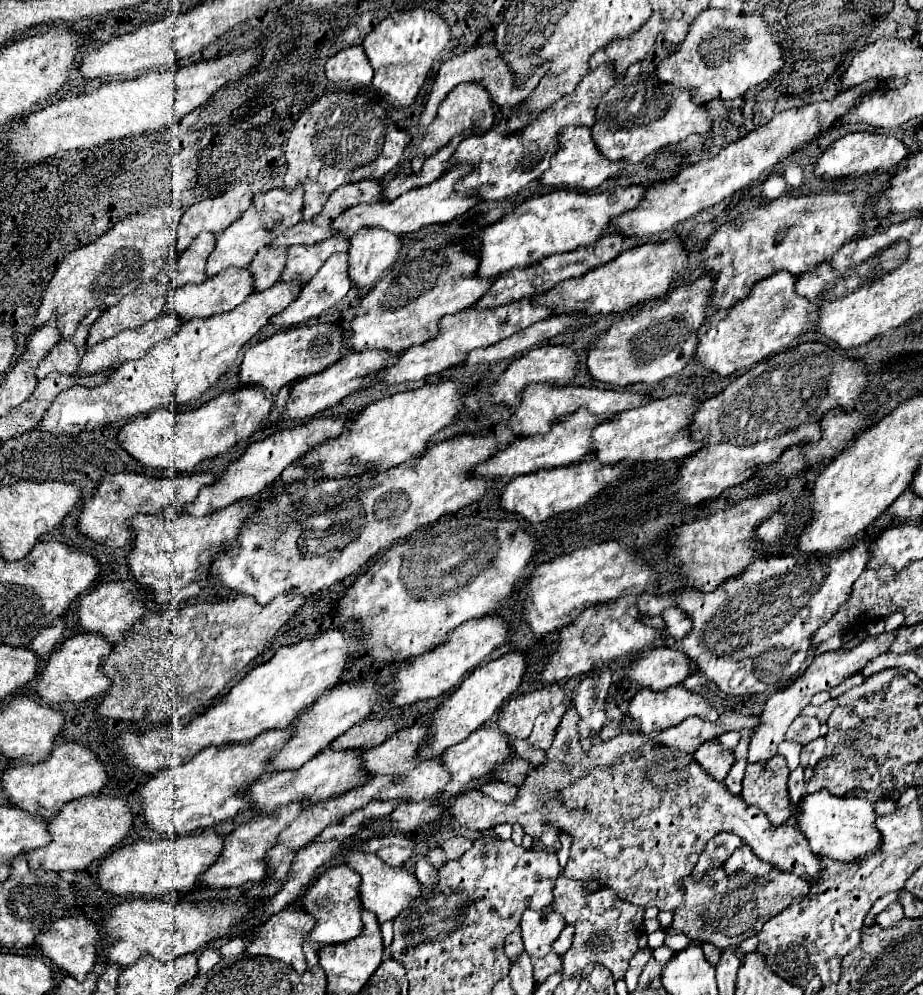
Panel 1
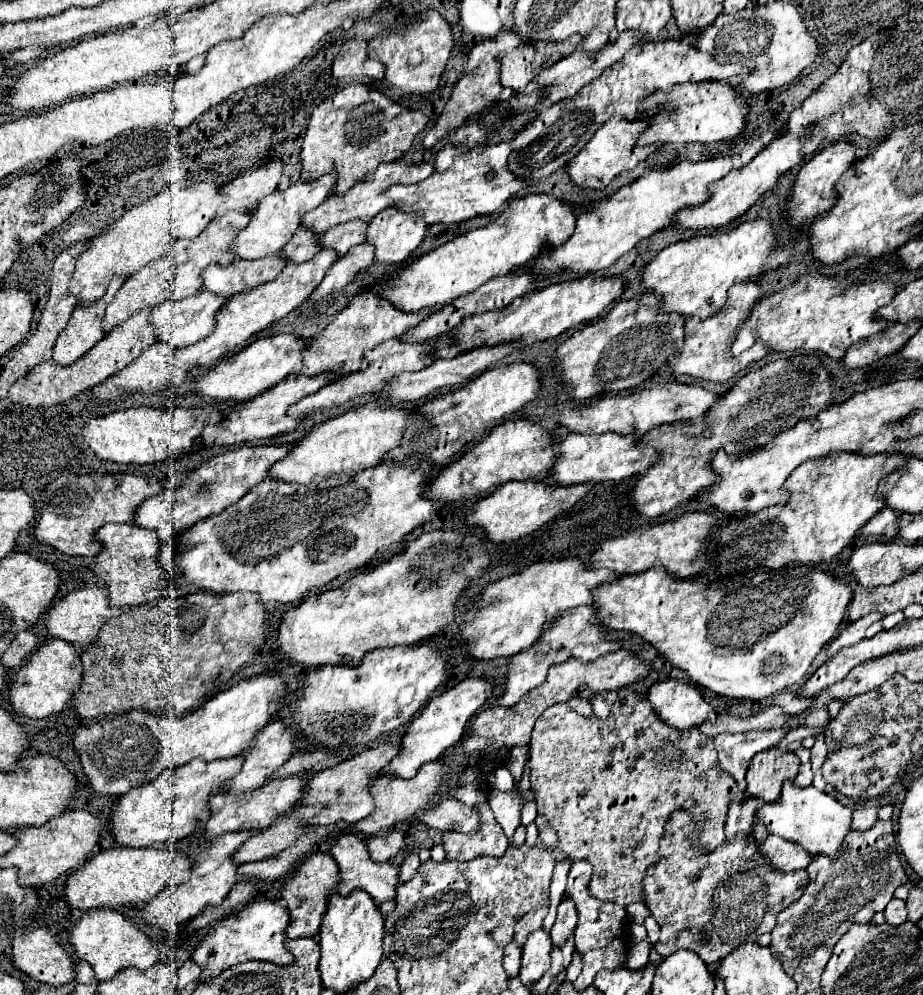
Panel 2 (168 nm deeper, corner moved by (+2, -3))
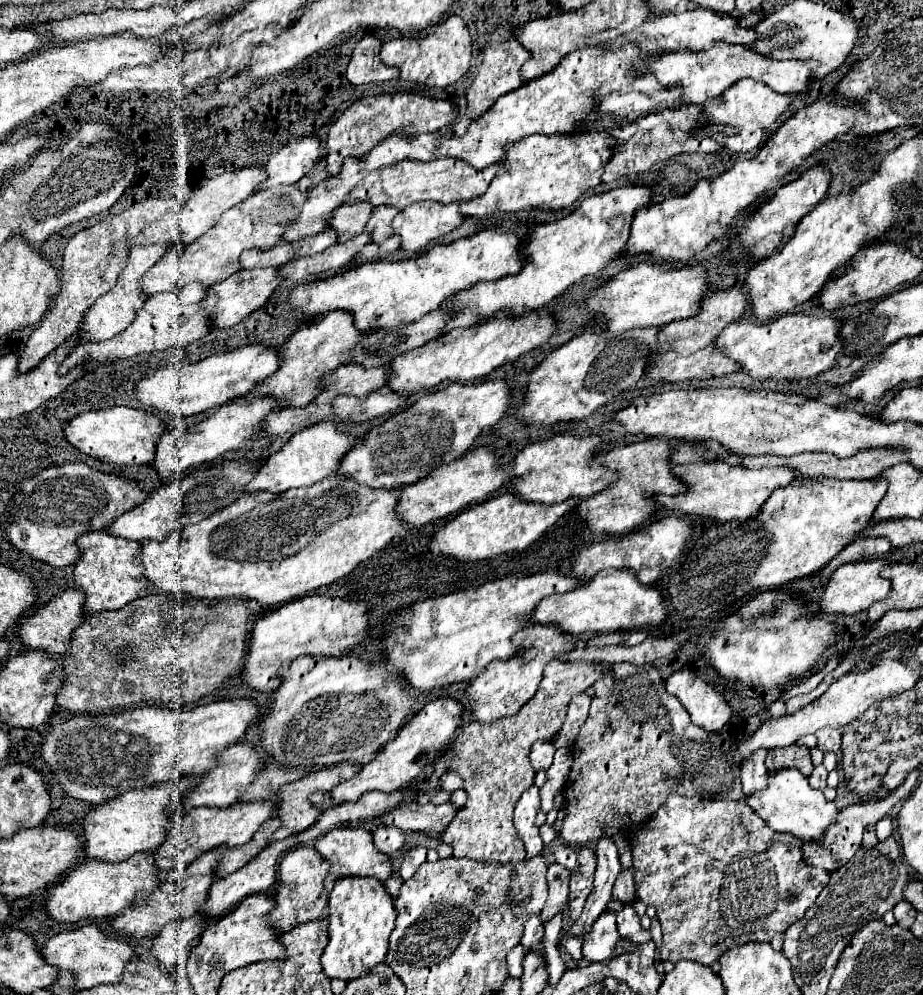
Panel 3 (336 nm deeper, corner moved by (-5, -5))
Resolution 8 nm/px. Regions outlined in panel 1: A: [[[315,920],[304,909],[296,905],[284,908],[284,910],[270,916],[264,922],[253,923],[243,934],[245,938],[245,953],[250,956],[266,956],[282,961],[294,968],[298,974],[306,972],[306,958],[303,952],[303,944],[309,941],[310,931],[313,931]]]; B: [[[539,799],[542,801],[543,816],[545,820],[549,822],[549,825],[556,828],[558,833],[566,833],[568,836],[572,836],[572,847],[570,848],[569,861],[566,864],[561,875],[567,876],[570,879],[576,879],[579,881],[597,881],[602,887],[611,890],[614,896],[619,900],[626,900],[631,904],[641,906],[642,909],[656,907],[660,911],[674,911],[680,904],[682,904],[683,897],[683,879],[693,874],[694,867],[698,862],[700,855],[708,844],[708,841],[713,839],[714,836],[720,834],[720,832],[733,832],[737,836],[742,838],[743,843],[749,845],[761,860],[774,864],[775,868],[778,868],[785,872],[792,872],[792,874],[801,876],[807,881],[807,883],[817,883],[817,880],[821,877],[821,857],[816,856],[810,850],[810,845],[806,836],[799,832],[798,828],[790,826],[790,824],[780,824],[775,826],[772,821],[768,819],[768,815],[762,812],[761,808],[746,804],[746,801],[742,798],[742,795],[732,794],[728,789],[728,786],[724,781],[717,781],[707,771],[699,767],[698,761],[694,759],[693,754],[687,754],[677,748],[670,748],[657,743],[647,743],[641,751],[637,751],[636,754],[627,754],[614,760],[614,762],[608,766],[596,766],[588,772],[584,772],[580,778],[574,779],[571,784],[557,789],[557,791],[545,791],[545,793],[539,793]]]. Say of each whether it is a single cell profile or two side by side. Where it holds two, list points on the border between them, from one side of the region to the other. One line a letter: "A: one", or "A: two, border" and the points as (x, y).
A: one
B: one

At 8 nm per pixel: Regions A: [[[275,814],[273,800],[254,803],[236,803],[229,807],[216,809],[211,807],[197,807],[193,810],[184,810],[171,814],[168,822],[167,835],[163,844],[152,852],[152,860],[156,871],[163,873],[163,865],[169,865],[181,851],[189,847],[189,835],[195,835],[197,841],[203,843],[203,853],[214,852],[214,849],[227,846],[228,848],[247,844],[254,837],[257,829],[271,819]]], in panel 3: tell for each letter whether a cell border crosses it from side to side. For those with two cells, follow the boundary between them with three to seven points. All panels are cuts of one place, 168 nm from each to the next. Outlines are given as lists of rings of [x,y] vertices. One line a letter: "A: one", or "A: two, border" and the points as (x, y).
A: one

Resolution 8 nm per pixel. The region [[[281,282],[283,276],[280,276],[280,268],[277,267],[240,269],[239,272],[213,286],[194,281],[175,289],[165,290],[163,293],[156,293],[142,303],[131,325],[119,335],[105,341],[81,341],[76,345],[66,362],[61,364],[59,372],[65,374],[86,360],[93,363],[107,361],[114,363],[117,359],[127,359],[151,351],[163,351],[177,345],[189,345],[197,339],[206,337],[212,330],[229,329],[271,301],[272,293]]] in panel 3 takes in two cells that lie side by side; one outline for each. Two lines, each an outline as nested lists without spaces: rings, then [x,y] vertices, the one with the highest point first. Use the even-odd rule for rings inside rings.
[[[265,267],[240,269],[224,281],[210,286],[207,298],[202,301],[202,308],[210,318],[212,330],[229,329],[233,325],[238,325],[242,319],[271,301],[272,293],[281,282],[283,282],[283,276],[280,276],[280,268]]]
[[[194,281],[148,297],[148,300],[138,308],[131,325],[128,325],[119,335],[105,341],[81,341],[72,350],[66,362],[61,364],[59,372],[65,374],[69,369],[86,360],[93,363],[107,363],[107,361],[114,363],[117,359],[127,359],[142,353],[151,353],[151,351],[163,351],[177,345],[189,345],[197,339],[206,337],[212,331],[212,324],[206,310],[202,308],[202,301],[207,298],[209,289],[209,285]]]

